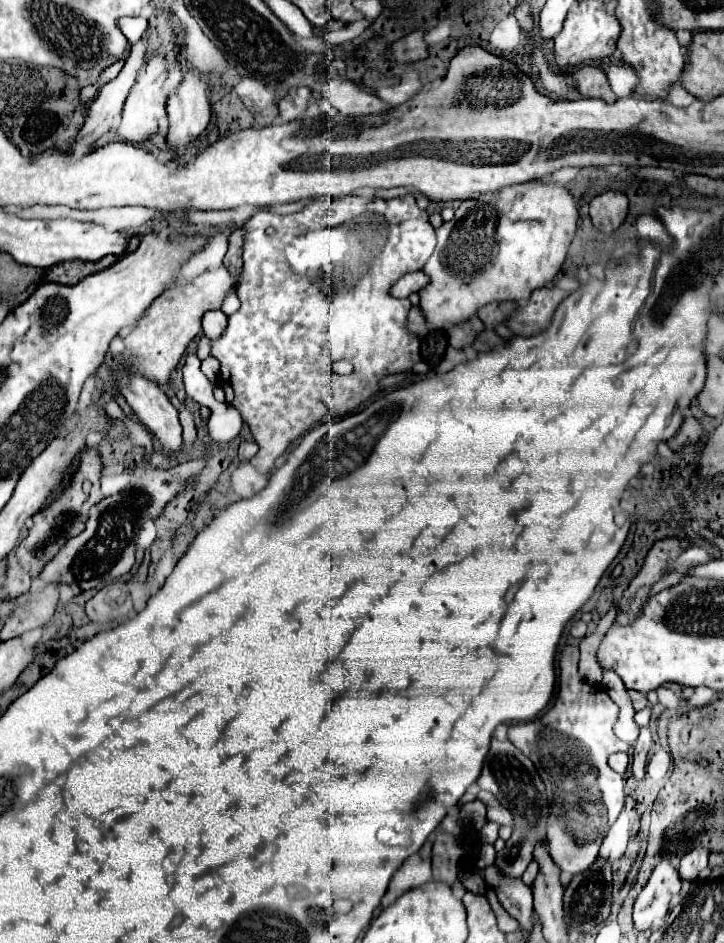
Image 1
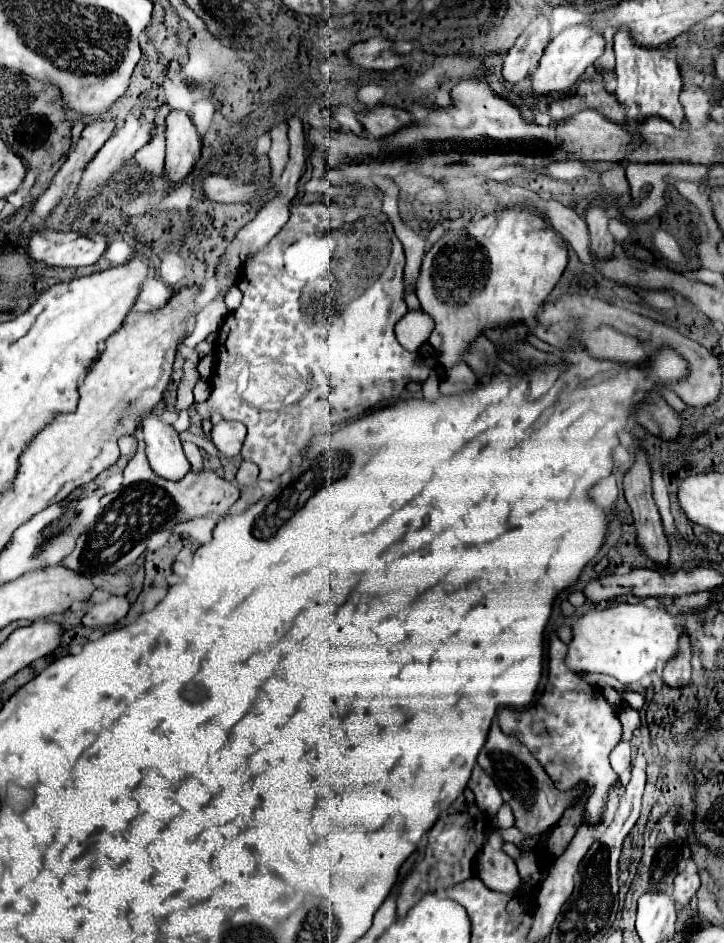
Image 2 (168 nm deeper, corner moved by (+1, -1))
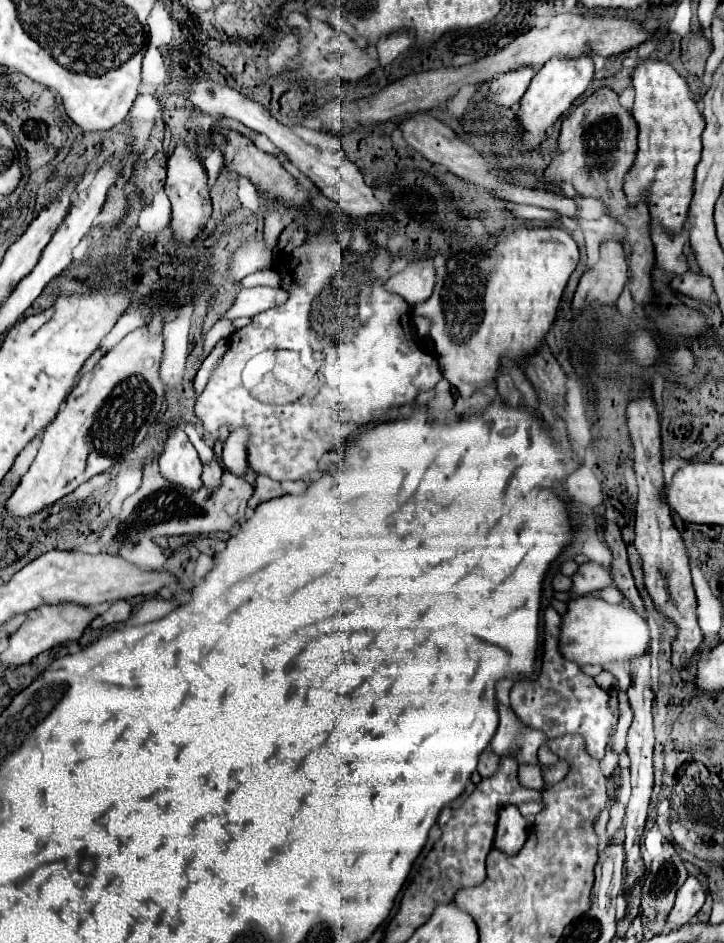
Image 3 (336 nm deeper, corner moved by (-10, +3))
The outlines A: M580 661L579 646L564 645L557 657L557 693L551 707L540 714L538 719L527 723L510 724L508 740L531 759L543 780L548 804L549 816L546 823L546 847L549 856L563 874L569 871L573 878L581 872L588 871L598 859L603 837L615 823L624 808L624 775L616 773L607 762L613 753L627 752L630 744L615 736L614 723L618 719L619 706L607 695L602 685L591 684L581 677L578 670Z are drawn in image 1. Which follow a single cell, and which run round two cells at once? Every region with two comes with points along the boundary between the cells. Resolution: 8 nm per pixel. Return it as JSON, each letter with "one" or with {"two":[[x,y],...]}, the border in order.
{"A":"one"}

